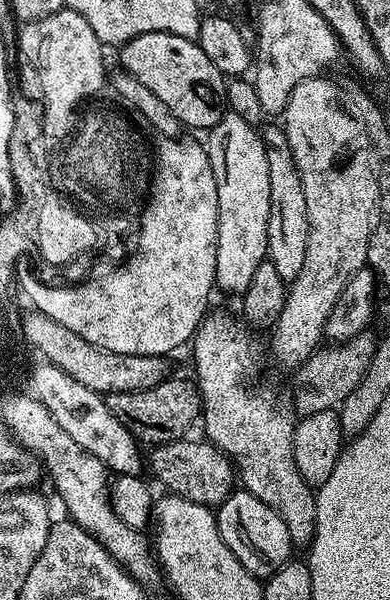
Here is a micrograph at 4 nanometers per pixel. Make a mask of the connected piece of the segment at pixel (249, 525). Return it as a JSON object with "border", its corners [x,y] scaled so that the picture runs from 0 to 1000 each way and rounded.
{"border":[[[600,817],[554,848],[556,875],[572,903],[613,930],[613,937],[649,960],[685,963],[705,957],[754,925],[756,908],[726,863],[685,837],[654,830],[654,823],[626,817]]]}

